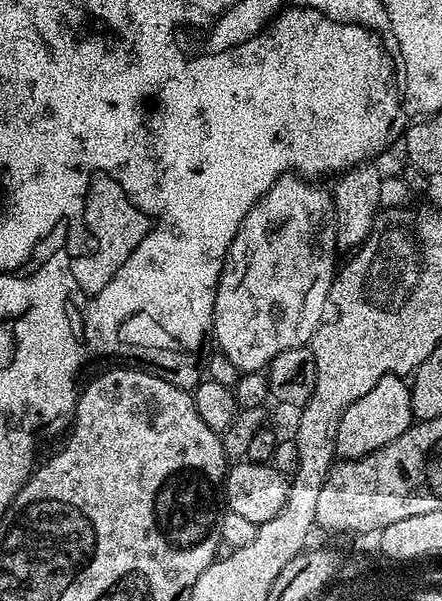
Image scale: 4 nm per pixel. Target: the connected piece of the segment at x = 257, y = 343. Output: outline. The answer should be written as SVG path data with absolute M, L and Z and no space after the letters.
M297 173L281 175L272 189L252 205L228 249L216 289L212 335L218 338L217 350L236 365L239 373L265 372L284 349L307 346L322 324L324 305L336 274L334 254L338 255L340 250L334 224L334 196L318 186L322 185Z

